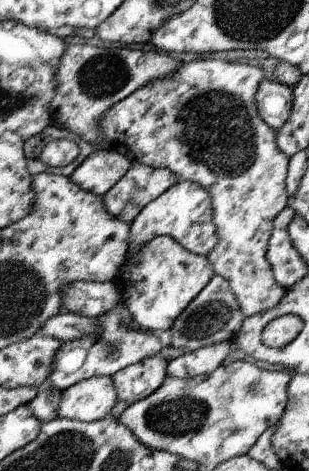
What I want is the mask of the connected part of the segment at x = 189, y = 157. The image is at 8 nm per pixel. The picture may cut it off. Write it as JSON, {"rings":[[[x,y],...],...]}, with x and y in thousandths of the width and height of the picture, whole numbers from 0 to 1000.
{"rings":[[[628,127],[595,132],[595,140],[583,140],[570,153],[550,153],[531,166],[492,168],[472,183],[460,183],[453,191],[440,191],[434,200],[421,200],[388,217],[375,217],[317,259],[324,272],[324,293],[333,297],[333,318],[350,323],[375,323],[405,329],[408,335],[427,340],[430,346],[479,350],[498,357],[544,357],[563,365],[563,374],[576,384],[634,386],[654,395],[654,403],[667,403],[680,412],[686,425],[686,446],[693,446],[693,480],[706,488],[706,522],[693,522],[693,531],[673,544],[676,554],[689,558],[693,582],[718,586],[744,605],[757,628],[764,628],[767,645],[783,658],[793,677],[806,677],[822,667],[841,667],[880,654],[893,654],[900,645],[922,633],[926,618],[916,607],[900,603],[900,597],[883,588],[883,577],[867,554],[871,512],[883,497],[890,478],[900,476],[900,465],[913,444],[935,431],[932,376],[935,329],[926,329],[900,314],[896,280],[864,261],[835,238],[828,204],[835,183],[845,178],[854,163],[854,149],[816,136],[777,136],[770,130],[718,130],[718,127]]]}

